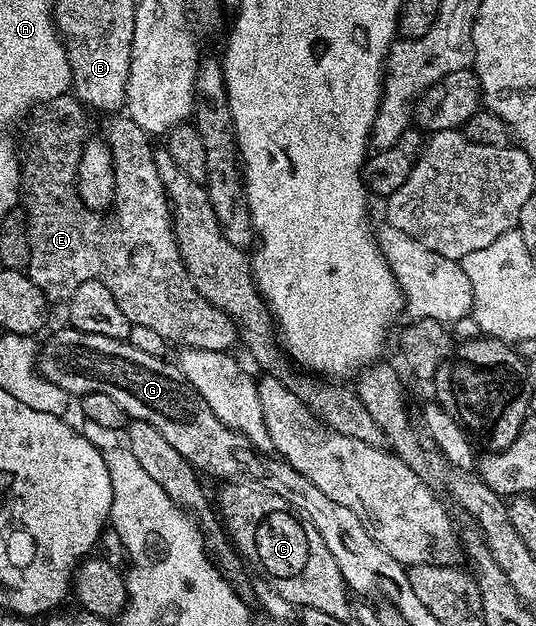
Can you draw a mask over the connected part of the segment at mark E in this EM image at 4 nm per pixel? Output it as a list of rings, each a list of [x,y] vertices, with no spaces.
[[[66,96],[44,103],[43,108],[32,115],[34,118],[29,126],[29,147],[26,150],[24,147],[23,150],[21,176],[21,198],[29,223],[31,248],[27,267],[29,278],[50,303],[64,303],[75,292],[75,288],[79,288],[79,284],[102,282],[111,292],[111,296],[115,296],[115,304],[123,308],[123,316],[127,316],[130,327],[142,326],[161,338],[182,342],[182,347],[191,350],[232,351],[232,346],[239,342],[237,324],[219,307],[202,298],[201,293],[190,282],[177,247],[177,238],[173,234],[173,222],[165,222],[165,213],[171,209],[171,203],[161,202],[165,190],[157,190],[159,178],[153,178],[157,166],[153,162],[154,147],[149,146],[150,135],[136,126],[128,116],[110,117],[113,119],[106,124],[103,135],[109,151],[113,154],[115,188],[111,209],[102,216],[98,211],[88,210],[83,204],[77,191],[77,165],[87,141],[85,129],[89,122],[85,119],[85,114],[87,115],[86,107],[76,98]]]

